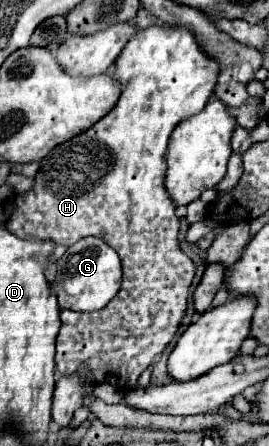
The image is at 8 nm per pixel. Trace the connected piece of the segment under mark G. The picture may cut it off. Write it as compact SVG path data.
M86 237L74 243L58 261L58 281L50 283L54 293L58 295L60 309L74 309L74 311L96 311L110 303L122 285L122 269L118 253L108 247L102 239Z

